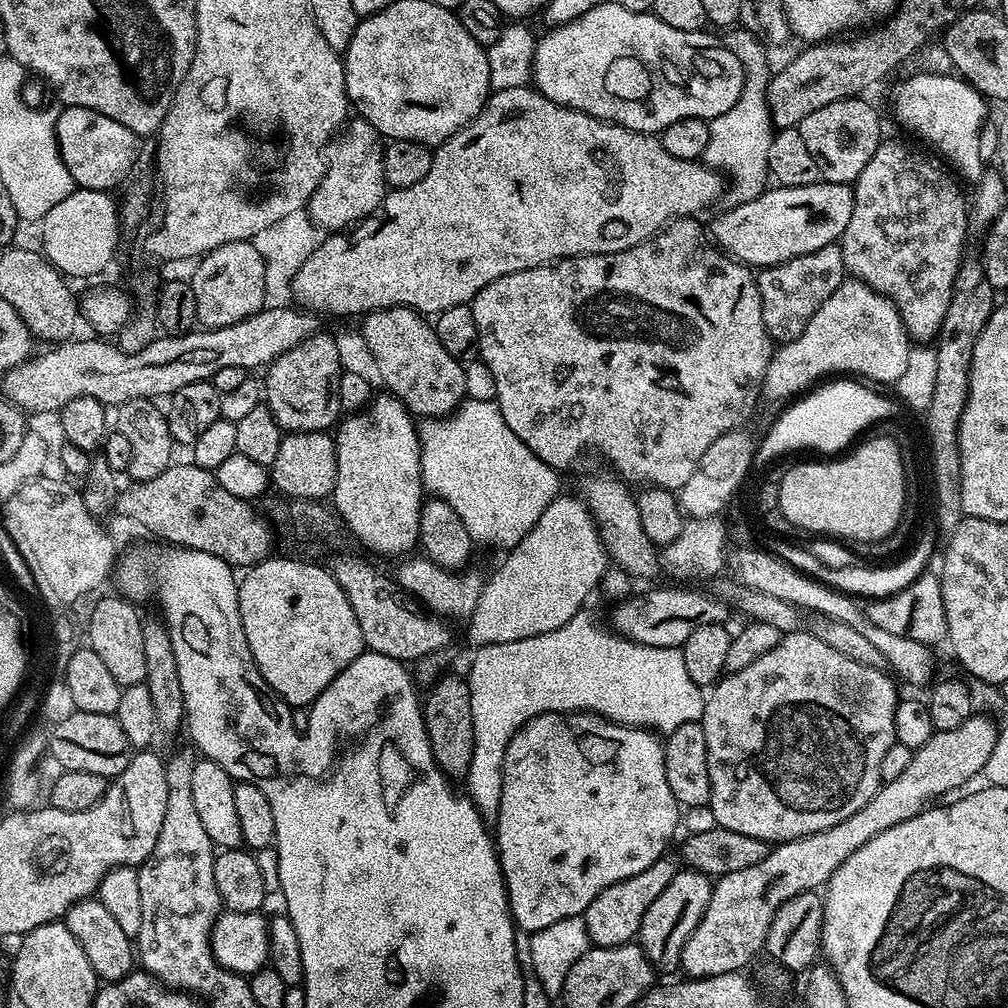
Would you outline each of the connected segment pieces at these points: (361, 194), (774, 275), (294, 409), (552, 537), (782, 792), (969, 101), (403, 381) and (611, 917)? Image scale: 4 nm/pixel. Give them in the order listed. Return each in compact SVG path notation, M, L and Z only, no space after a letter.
M362 118L349 119L343 131L328 141L324 177L309 198L306 209L309 219L317 227L347 230L379 209L386 195L384 149L376 127Z
M839 243L827 244L822 246L822 250L759 269L756 285L762 298L762 322L773 341L787 342L798 338L798 334L806 330L810 318L814 318L818 306L822 306L822 302L826 302L826 298L838 290L845 278Z
M322 332L308 336L298 346L282 353L274 363L267 365L268 377L262 380L262 392L266 397L266 407L271 410L280 429L288 434L294 432L328 432L331 429L331 424L334 423L333 425L335 425L342 416L340 399L336 396L341 371L340 348Z
M563 496L552 500L534 527L505 555L507 557L496 572L485 581L468 618L468 640L473 647L520 641L565 625L581 611L588 594L603 581L608 569L608 555L596 521L581 499Z
M811 631L787 633L770 654L762 654L758 662L750 662L746 670L728 672L707 693L704 702L702 723L706 734L706 750L708 751L708 765L710 766L710 782L712 793L708 804L712 809L717 825L726 830L734 830L734 834L750 834L750 838L758 838L769 842L783 842L797 840L815 832L826 830L862 810L870 798L879 790L882 783L880 771L882 770L882 757L886 750L896 743L894 730L894 714L898 703L896 696L897 681L884 668L871 668L862 662L854 662L854 658L846 658L846 654L838 654L834 646L826 646L822 638L813 636Z
M920 72L917 76L908 76L896 88L896 97L892 100L892 112L904 128L909 128L916 136L921 136L932 148L937 148L966 179L976 182L985 171L986 164L980 161L980 127L988 116L989 101L979 90L959 75L939 76L936 72Z
M380 308L363 317L360 332L376 363L387 391L404 403L416 418L447 418L465 399L464 364L438 342L438 334L421 313L412 308Z
M661 858L651 864L642 874L626 878L622 882L614 882L614 886L606 886L590 902L590 906L584 912L584 921L588 931L588 939L597 948L613 948L623 944L633 943L639 937L642 918L646 910L650 910L650 902L670 886L670 880L678 870L678 864L669 858Z

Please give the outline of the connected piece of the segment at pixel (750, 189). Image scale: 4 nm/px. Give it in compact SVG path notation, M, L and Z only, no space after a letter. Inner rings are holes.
M728 30L723 33L722 43L738 58L744 67L742 94L726 114L714 118L708 125L710 142L702 157L703 163L713 170L725 172L732 179L732 189L728 192L728 204L745 204L758 198L766 191L769 183L768 151L774 135L772 116L768 113L768 56L752 32Z

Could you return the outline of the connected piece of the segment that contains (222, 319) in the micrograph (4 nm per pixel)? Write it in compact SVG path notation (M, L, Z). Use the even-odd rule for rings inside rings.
M226 242L212 252L205 252L197 264L200 265L190 275L190 283L194 290L196 319L205 329L234 326L263 309L267 288L266 266L252 242Z

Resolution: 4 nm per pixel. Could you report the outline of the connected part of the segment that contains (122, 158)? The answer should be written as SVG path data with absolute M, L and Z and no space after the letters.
M65 107L63 111L64 116L56 116L56 144L66 170L70 170L73 185L103 192L116 190L136 164L139 137L122 126L122 122L98 114L98 110Z

